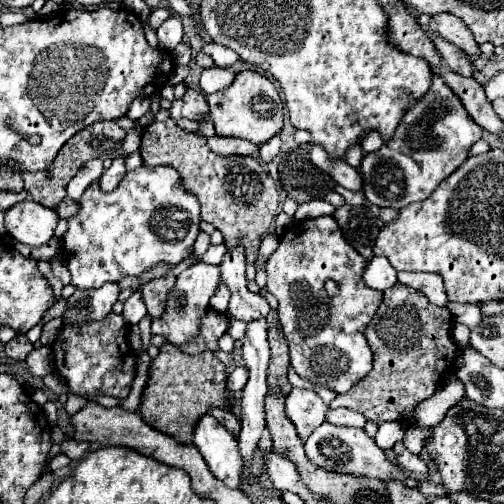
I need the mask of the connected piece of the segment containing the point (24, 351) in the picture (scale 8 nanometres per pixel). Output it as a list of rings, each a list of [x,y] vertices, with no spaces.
[[[14,336],[6,346],[4,346],[4,352],[10,356],[10,358],[14,358],[14,360],[26,360],[26,356],[28,356],[28,352],[32,350],[34,346],[28,342],[28,338],[26,336]]]

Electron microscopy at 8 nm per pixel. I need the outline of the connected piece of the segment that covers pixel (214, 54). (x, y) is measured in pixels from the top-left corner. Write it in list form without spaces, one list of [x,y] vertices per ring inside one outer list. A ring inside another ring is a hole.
[[[204,42],[202,49],[219,67],[232,65],[239,60],[239,56],[236,52],[219,44]]]

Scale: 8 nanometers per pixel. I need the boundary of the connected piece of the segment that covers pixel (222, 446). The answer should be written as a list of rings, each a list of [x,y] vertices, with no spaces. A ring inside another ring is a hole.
[[[206,414],[194,430],[194,446],[204,456],[210,472],[228,488],[238,488],[242,480],[244,460],[238,452],[236,438],[210,414]]]

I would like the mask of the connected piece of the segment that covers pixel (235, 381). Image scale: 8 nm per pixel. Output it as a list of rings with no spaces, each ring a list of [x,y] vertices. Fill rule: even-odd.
[[[238,366],[238,368],[228,376],[228,390],[230,390],[230,392],[242,390],[246,382],[248,382],[248,368],[246,368],[246,366]]]

